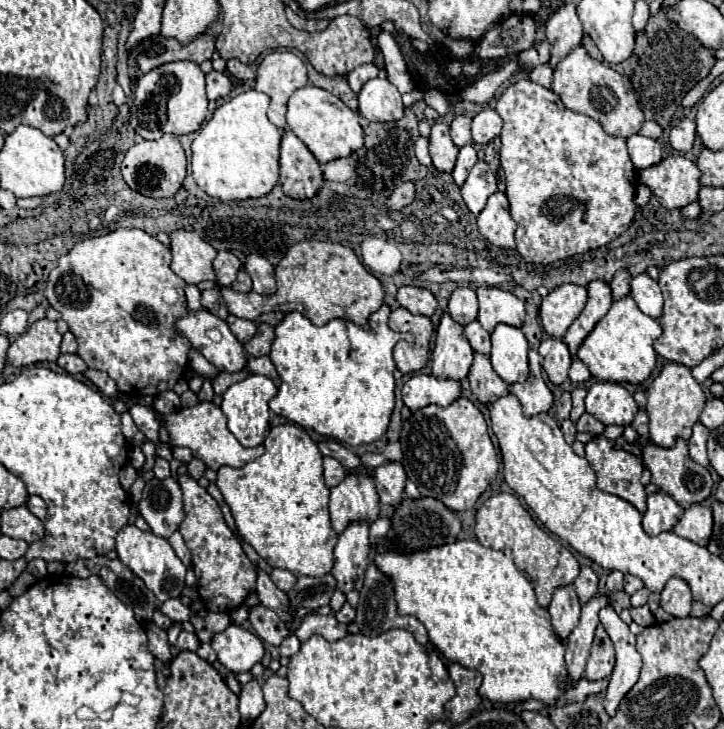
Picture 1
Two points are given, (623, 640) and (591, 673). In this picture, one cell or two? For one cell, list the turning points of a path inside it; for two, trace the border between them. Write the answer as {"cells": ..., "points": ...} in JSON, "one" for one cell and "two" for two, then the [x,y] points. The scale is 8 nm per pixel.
{"cells":"two","points":[[601,625],[608,633],[608,636],[610,636],[610,640],[612,640],[615,648],[615,666],[609,679]]}

